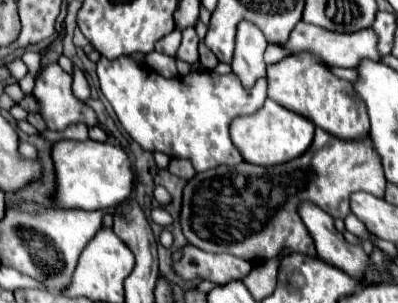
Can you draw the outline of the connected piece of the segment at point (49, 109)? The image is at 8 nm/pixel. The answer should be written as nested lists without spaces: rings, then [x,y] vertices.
[[[50,63],[48,67],[44,67],[42,73],[36,79],[34,95],[36,95],[36,99],[38,99],[40,107],[42,107],[42,117],[44,117],[46,125],[48,125],[48,129],[52,129],[52,131],[64,131],[68,125],[80,123],[80,121],[84,121],[88,127],[96,125],[96,113],[86,103],[78,101],[72,95],[70,85],[72,85],[72,77],[66,71],[62,71],[62,67],[58,63]]]

